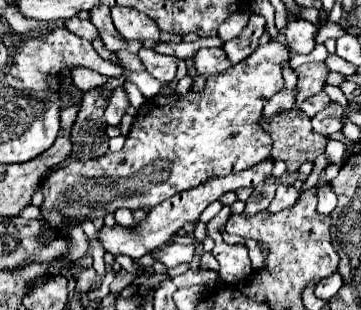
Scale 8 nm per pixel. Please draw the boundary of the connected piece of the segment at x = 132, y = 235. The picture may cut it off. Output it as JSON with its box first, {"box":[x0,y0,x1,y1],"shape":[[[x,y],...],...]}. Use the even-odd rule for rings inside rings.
{"box":[96,158,274,260],"shape":[[[268,158],[268,160],[262,160],[258,162],[254,168],[248,168],[246,172],[238,172],[238,174],[230,174],[230,176],[222,176],[222,180],[206,180],[206,184],[200,184],[198,188],[190,188],[186,192],[178,192],[178,196],[172,196],[170,200],[164,200],[162,204],[158,204],[158,208],[152,208],[144,222],[132,226],[132,228],[124,228],[120,224],[114,224],[114,226],[102,226],[96,236],[98,236],[98,242],[102,244],[102,248],[114,256],[118,254],[126,254],[134,260],[142,258],[146,252],[150,252],[152,248],[158,248],[160,244],[166,244],[170,242],[172,234],[176,234],[186,222],[196,222],[198,216],[204,212],[204,208],[208,204],[212,204],[214,200],[218,200],[222,194],[230,192],[230,190],[238,190],[238,188],[244,188],[244,186],[250,186],[250,188],[256,188],[258,184],[266,182],[270,176],[272,176],[272,166],[274,162]]]}

